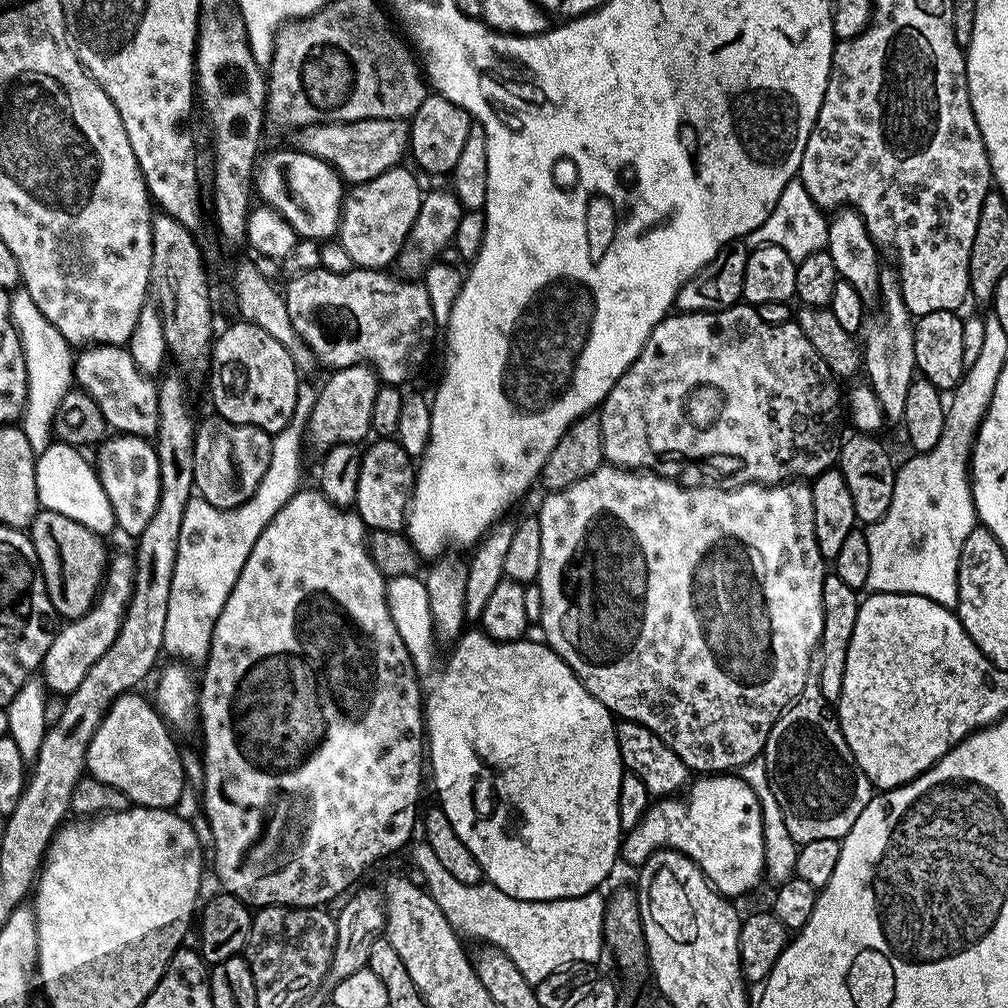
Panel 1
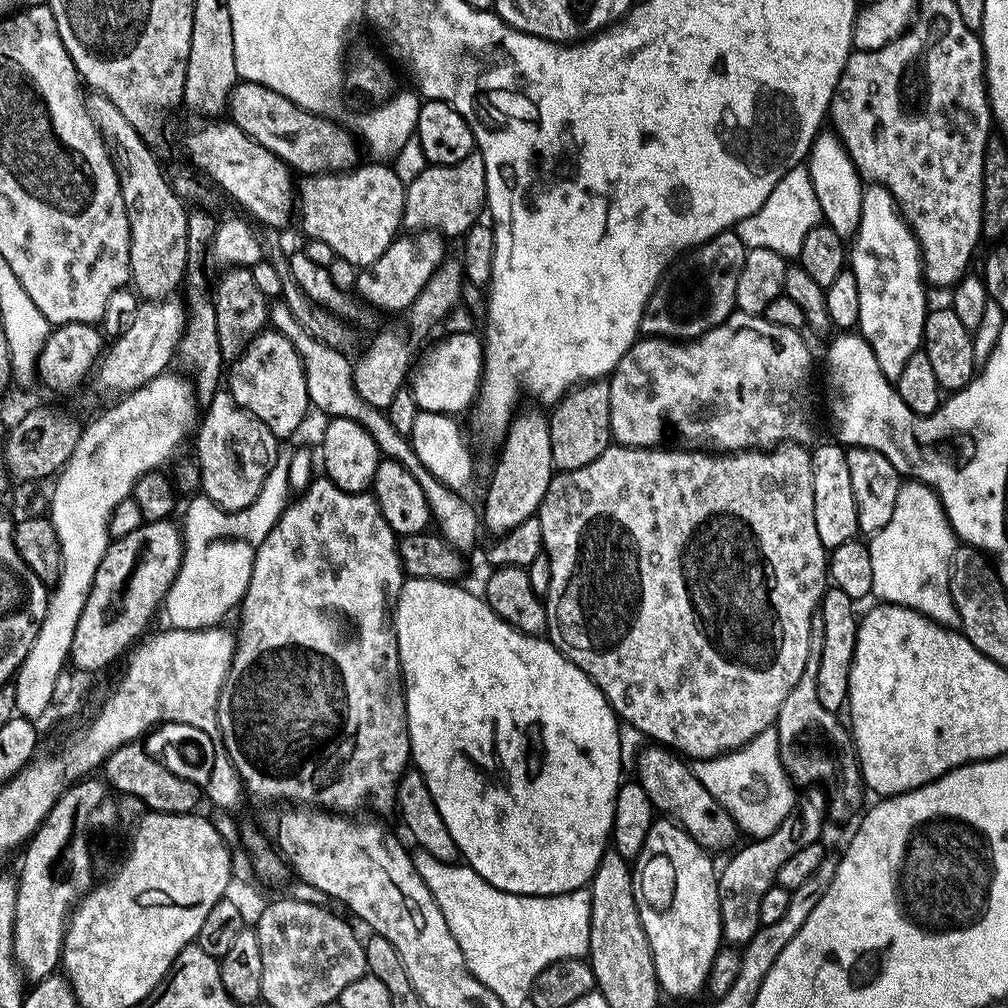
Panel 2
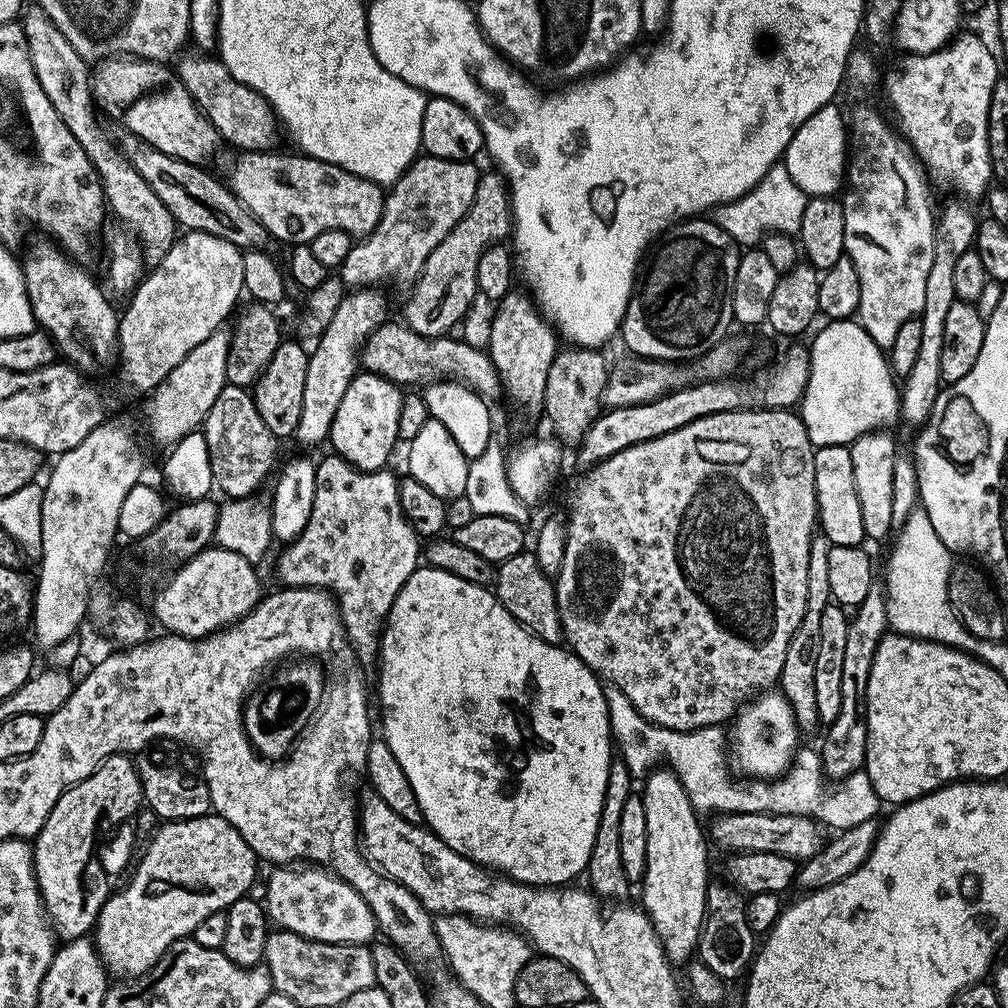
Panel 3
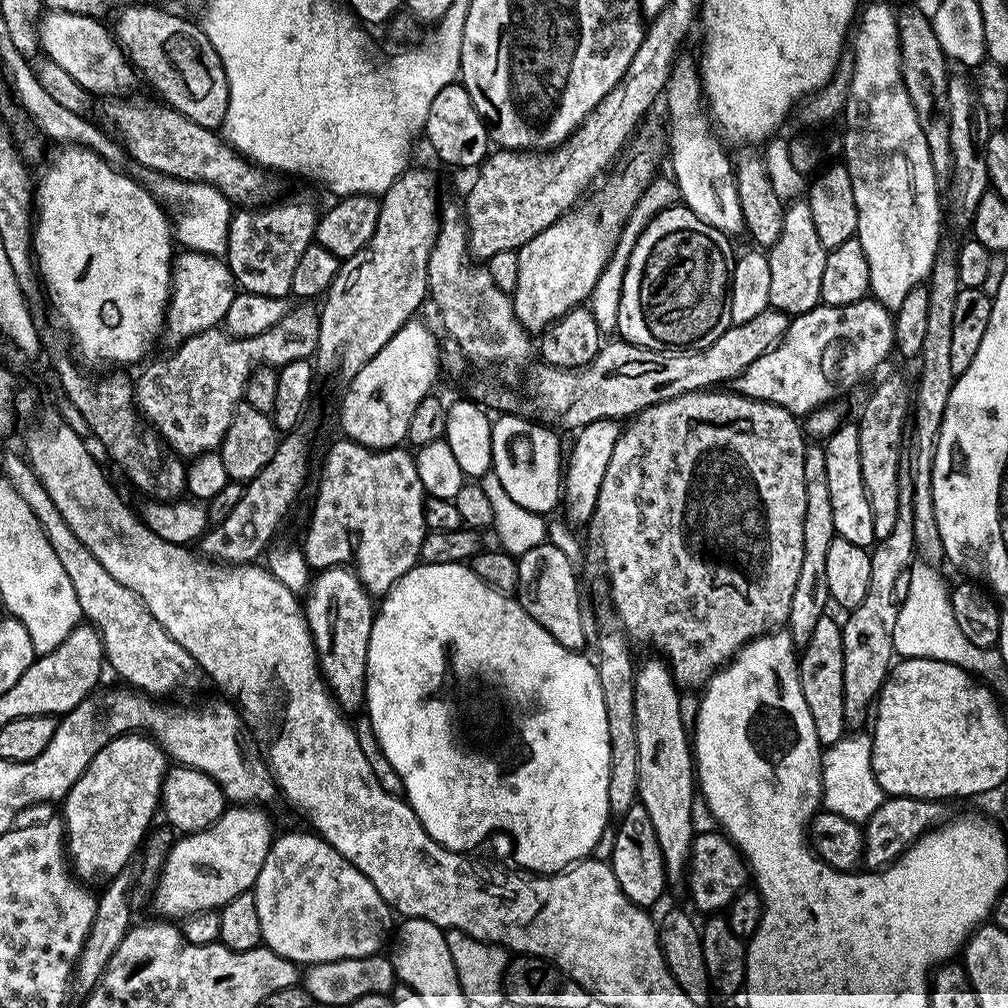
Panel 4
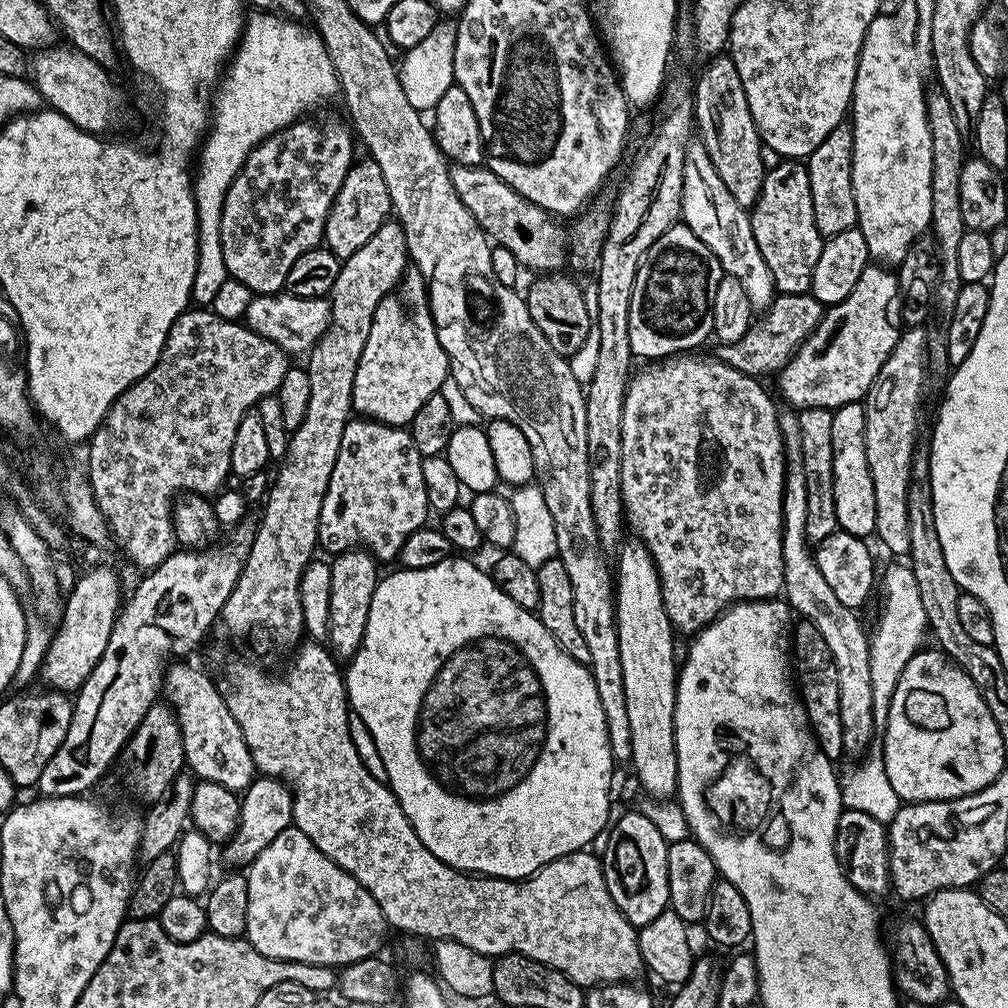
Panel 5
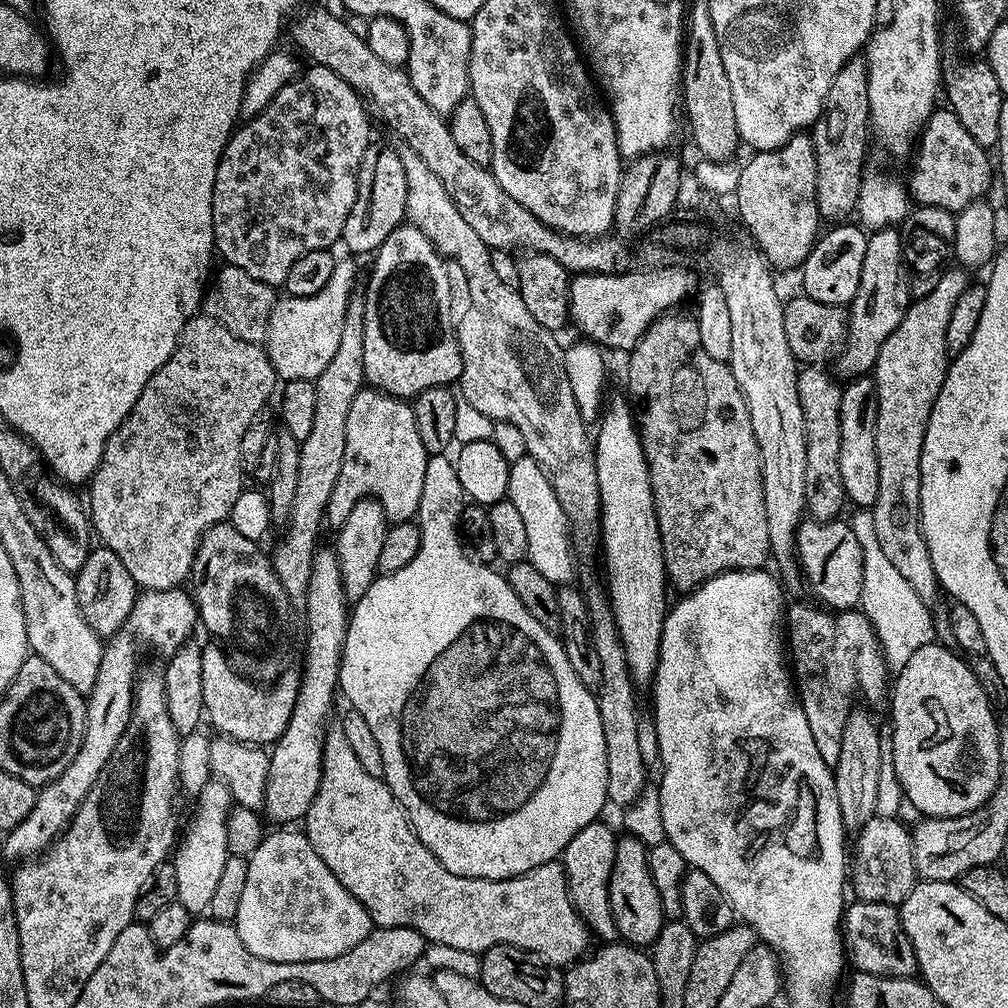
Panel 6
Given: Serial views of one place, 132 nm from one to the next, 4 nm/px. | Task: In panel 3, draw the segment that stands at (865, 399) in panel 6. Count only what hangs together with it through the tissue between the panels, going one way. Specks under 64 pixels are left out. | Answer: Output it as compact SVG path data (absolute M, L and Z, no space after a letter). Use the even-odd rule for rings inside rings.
M827 444L814 451L814 490L818 526L828 543L838 546L861 546L866 537L862 510L858 507L858 490L854 490L854 462L847 444Z

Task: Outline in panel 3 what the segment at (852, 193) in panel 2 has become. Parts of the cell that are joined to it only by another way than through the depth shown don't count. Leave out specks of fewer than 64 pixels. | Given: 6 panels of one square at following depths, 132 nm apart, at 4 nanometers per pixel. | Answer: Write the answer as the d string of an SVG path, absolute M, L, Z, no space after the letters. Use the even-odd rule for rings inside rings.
M833 102L822 106L790 138L790 146L786 146L782 163L786 170L790 170L790 178L798 182L798 186L804 195L811 198L814 196L836 196L846 184L846 165L848 162L848 146L850 132L846 127L846 120L840 117L839 103Z

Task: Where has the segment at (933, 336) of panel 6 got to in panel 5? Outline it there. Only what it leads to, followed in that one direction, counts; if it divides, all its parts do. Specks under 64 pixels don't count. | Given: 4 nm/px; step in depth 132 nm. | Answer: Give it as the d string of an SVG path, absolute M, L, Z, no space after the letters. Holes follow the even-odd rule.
M923 327L908 328L901 331L898 342L894 346L894 350L890 350L890 358L886 358L886 362L882 362L882 370L878 370L878 378L874 378L874 382L870 386L866 399L863 401L864 413L866 414L866 462L870 462L870 478L874 478L874 511L878 513L876 519L875 539L880 539L890 551L893 552L893 557L907 557L910 550L910 514L906 514L906 494L910 490L910 482L912 481L912 455L916 452L918 437L920 432L920 403L924 400L924 379L929 379L930 373L928 370L928 341L929 333L924 333Z

